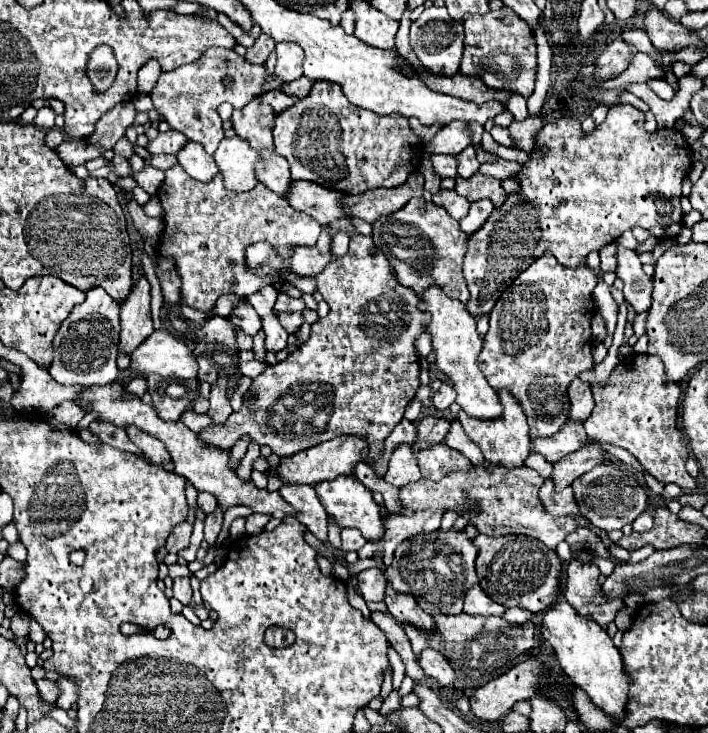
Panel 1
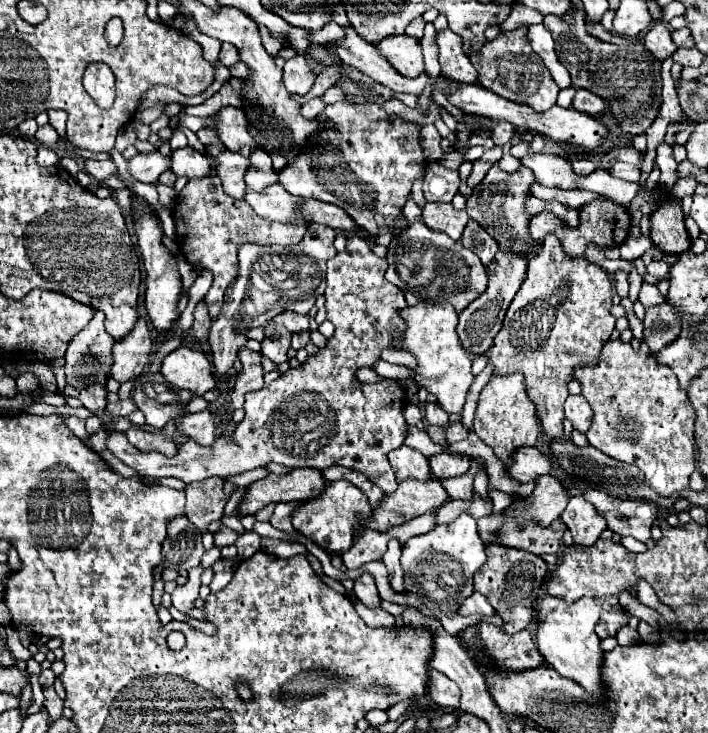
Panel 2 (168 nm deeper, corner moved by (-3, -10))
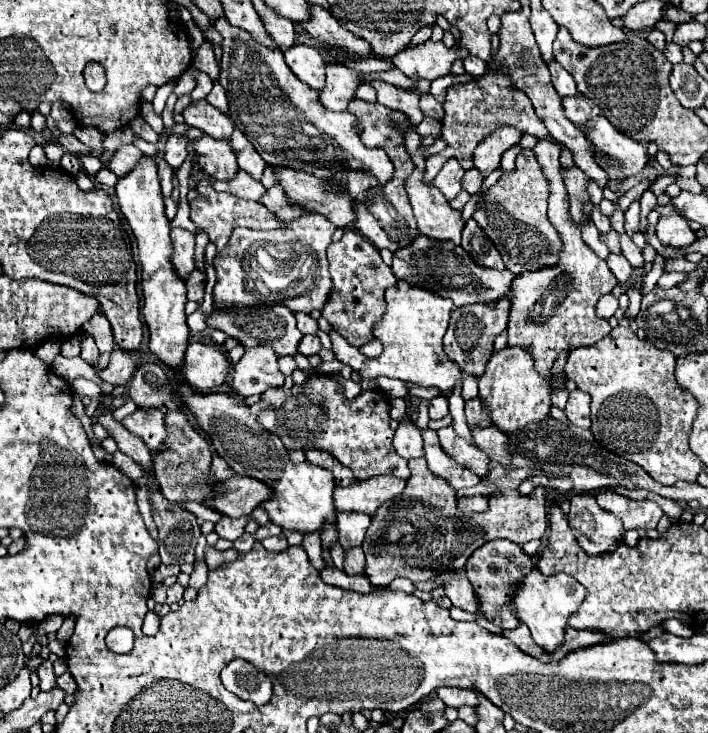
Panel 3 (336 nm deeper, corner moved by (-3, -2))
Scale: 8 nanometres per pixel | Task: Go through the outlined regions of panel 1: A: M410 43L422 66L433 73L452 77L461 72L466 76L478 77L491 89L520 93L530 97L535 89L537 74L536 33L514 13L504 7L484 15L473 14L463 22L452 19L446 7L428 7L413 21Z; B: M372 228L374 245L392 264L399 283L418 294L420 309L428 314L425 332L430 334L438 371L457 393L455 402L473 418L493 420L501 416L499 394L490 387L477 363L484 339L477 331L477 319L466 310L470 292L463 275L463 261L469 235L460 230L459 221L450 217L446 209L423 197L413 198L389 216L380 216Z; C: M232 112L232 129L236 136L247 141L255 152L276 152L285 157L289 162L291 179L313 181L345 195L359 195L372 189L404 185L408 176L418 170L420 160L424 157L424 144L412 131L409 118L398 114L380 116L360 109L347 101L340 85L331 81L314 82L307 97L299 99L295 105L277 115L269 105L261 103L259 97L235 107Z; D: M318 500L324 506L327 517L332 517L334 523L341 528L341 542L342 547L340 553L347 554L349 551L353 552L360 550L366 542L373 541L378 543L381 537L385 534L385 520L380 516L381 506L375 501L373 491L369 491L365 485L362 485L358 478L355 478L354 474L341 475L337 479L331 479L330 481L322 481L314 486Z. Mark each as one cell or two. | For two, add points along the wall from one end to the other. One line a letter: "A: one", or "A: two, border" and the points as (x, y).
A: two, border (463, 22), (464, 35), (459, 71)
B: two, border (419, 296), (430, 286), (436, 285), (447, 296), (457, 298), (465, 304)
C: two, border (276, 115), (272, 124), (272, 142), (275, 151)
D: two, border (341, 528), (355, 528), (367, 541)

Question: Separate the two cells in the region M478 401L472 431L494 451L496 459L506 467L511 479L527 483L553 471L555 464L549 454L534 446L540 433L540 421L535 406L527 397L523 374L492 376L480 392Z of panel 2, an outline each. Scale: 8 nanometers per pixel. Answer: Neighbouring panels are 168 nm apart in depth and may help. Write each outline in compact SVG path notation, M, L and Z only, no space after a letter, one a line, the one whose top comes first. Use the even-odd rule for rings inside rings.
M523 374L492 376L480 392L478 401L472 431L494 451L498 462L508 467L515 452L521 447L534 446L540 433L540 421L535 406L527 397Z
M535 446L521 447L513 455L513 462L506 467L511 479L519 483L536 481L541 475L551 473L554 462Z

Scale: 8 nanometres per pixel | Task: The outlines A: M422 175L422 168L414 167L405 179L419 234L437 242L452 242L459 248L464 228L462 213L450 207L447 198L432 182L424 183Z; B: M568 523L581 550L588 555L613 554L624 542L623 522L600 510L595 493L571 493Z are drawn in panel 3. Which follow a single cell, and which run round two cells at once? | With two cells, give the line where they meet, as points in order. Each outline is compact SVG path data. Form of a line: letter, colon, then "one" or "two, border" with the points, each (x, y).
A: one
B: one

